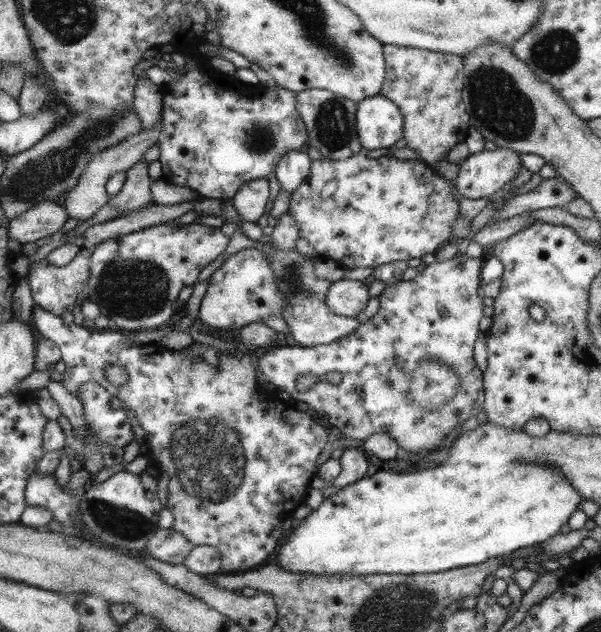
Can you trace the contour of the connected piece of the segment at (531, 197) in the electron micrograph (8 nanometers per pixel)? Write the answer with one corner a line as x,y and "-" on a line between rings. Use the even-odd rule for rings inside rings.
555,178
541,180
541,184
535,186
531,192
505,200
499,214
493,216
491,220
505,220
505,218
527,214
531,210
541,210
541,208
563,208
569,204
569,200
575,200
575,198
577,198
577,192
573,190
571,184
559,182

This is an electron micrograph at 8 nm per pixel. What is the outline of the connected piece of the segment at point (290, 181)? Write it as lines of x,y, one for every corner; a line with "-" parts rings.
291,150
285,152
273,172
273,184
275,190
285,190
285,192
295,192
297,186
309,176
311,172
311,160
307,156
307,152
299,152
299,150

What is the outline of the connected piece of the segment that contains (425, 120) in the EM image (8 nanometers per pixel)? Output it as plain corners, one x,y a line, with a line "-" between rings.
383,46
383,58
387,70
379,94
395,102
405,116
405,148
415,150
429,168
437,168
439,162
445,162
445,154
465,140
467,128
471,126
461,100
465,82
463,58
409,46

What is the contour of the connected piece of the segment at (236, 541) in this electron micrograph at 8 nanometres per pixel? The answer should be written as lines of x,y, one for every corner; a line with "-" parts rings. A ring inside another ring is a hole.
37,306
33,308
33,318
31,318
31,322
35,322
37,332
43,334
43,338
47,338
49,342
53,342
55,348
61,352
61,362
65,364
65,372
61,374
61,384
65,386
65,390
67,390
69,394
73,394
73,396
79,400
79,390
81,390
81,386
85,386
85,384
89,384
89,382
97,382
97,384
103,386
111,396
115,396
117,400
125,402
127,410
133,412
133,416
135,416
135,420
139,422
139,426
147,432
147,438
145,438
145,442
143,442
143,454
153,462
153,468
157,468
159,474
165,472
165,474
171,476
171,478
169,478
169,486
167,486
167,498
169,498
169,500
167,500
167,506
165,506
167,510
173,512
173,518
175,518
171,530
175,530
175,532
183,534
185,538
189,538
189,542
191,542
193,546
211,546
211,548
217,548
217,550
221,552
221,570
219,570
221,574
245,574
245,572
249,572
249,570
255,568
255,566
261,568
261,564
265,562
265,558
267,558
267,556
275,550
275,546
279,544
279,534
283,536
281,522
287,520
287,516
291,516
291,510
299,508
299,504
305,500
305,494
307,494
305,488
307,488
311,476
313,476
315,470
317,470
315,460
317,460
317,456
321,454
321,450
323,450
323,446
325,446
325,442
327,442
327,430
323,432
323,426
315,424
315,422
311,420
311,416
309,416
309,420
307,420
307,412
293,410
291,404
289,404
289,408
285,408
287,404
281,404
281,402
277,400
277,396
271,396
271,394
267,396
267,392
259,390
257,384
255,384
255,370
251,368
251,362
253,362
253,360
251,360
251,356
247,358
247,354
243,356
241,362
235,360
233,356
221,354
221,356
217,356
217,362
215,362
215,366
213,366
213,364
207,364
207,362
201,360
201,358
189,358
189,356
185,356
183,352
165,350
165,348
159,346
159,344
129,344
129,338
127,338
125,334
119,334
119,332
93,330
93,328
87,328
87,326
75,326
75,324
65,326
59,316
55,316
55,314
47,312
47,310
41,310
41,308
37,308
-
107,364
123,366
123,368
129,372
129,384
127,384
127,386
113,388
111,382
107,382
107,380
105,380
105,374
103,374
103,368
105,368
-
271,410
277,412
275,420
273,420

